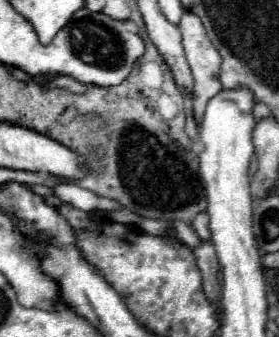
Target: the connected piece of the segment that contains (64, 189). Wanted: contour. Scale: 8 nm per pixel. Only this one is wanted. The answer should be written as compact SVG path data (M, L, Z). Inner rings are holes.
M57 184L53 186L53 194L67 204L73 204L79 210L115 210L115 208L123 208L115 202L111 202L109 198L99 198L97 194L91 194L85 188L79 188L77 184Z

